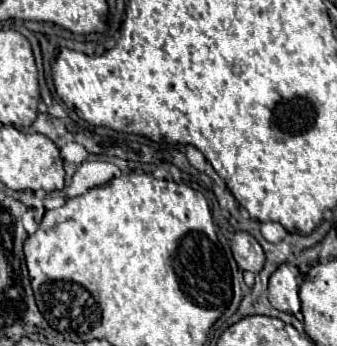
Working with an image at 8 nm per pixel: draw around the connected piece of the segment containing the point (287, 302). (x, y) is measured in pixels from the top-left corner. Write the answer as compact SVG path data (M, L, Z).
M280 265L272 275L270 275L270 285L268 285L268 301L272 307L292 313L296 319L302 319L300 313L300 299L298 299L298 289L302 285L304 277L294 265Z

